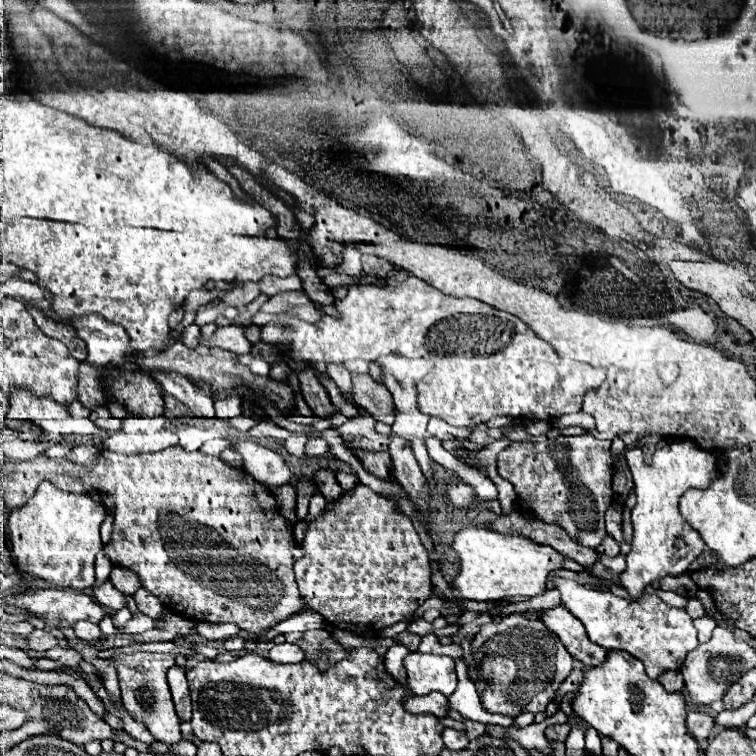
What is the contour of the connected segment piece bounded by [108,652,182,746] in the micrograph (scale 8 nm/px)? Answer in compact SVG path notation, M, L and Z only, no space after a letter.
M116 652L108 660L116 666L122 702L124 702L126 710L136 720L144 722L156 740L166 742L170 746L180 742L182 740L180 720L172 706L172 696L170 696L168 682L166 682L166 672L170 666L174 666L174 654L152 654L152 652L122 654L122 652Z

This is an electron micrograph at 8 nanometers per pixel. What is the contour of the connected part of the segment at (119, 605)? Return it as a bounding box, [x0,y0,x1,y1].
[92,580,126,610]

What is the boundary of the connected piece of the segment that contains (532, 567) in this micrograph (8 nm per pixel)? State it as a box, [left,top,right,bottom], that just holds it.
[454,528,564,600]

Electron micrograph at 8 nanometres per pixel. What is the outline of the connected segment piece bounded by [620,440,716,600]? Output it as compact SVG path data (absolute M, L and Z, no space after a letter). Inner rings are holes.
M680 440L680 442L668 442L660 446L654 452L652 464L646 464L642 460L642 450L638 446L626 450L628 468L634 478L634 492L636 492L636 508L632 510L632 524L634 524L634 540L632 550L626 556L626 570L620 574L622 586L630 592L632 600L640 598L644 588L650 586L656 580L662 580L664 576L680 576L688 570L690 562L694 562L702 550L704 540L698 536L698 532L682 520L678 510L680 496L690 488L708 488L714 470L716 470L716 458L712 452L702 450L692 440ZM682 538L686 542L684 548L676 548L676 540Z

